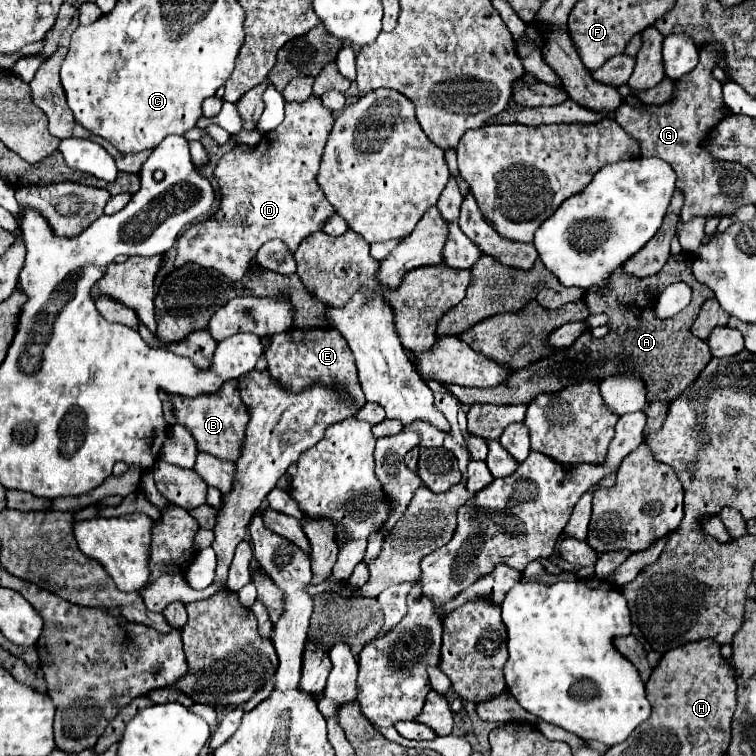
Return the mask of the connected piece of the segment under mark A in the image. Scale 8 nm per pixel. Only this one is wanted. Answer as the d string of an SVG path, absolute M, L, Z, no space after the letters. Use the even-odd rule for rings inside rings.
M677 253L671 255L665 267L651 277L635 277L625 273L621 267L617 267L609 283L601 289L591 289L585 297L585 303L591 313L605 313L609 317L607 327L611 329L607 337L595 339L587 333L583 333L571 347L559 349L549 357L543 357L539 361L529 363L523 369L511 371L511 375L497 387L487 389L467 389L459 385L447 385L447 389L463 403L497 403L497 405L511 405L511 403L531 403L539 393L557 393L571 385L579 385L583 381L603 381L605 377L617 375L617 373L637 373L645 387L647 387L647 403L673 403L705 369L705 365L711 361L711 351L707 341L695 337L691 333L691 325L699 315L699 309L705 299L713 297L713 291L709 291L707 285L699 283L693 277L693 253ZM685 281L693 289L691 303L675 317L671 319L659 319L655 315L655 305L659 293L675 283Z

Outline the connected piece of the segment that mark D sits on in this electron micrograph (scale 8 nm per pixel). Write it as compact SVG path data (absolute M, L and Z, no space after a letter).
M311 95L309 101L287 103L283 123L277 129L265 133L253 153L241 153L241 151L225 153L215 169L215 179L221 189L221 209L211 219L191 225L177 239L175 267L181 267L191 261L209 269L217 269L229 279L241 279L263 243L271 239L279 239L289 247L291 253L295 253L297 247L309 235L321 231L329 221L329 217L335 213L333 205L329 205L329 199L317 185L321 155L331 127L333 127L331 111L321 105L319 97Z

